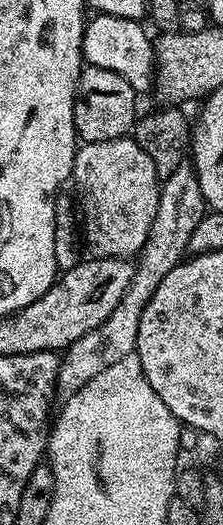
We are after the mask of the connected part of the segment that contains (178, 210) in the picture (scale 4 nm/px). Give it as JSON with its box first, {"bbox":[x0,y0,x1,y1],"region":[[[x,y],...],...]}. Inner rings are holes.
{"bbox":[57,165,207,397],"region":[[[183,165],[171,173],[160,184],[161,196],[155,209],[155,221],[151,221],[149,236],[145,246],[141,248],[135,259],[131,285],[127,285],[127,293],[115,305],[111,317],[103,321],[91,333],[83,333],[79,341],[65,348],[61,355],[61,368],[57,374],[58,396],[68,397],[79,393],[91,377],[99,377],[107,365],[115,365],[115,361],[123,361],[123,357],[134,354],[137,349],[137,334],[139,333],[139,317],[143,317],[143,309],[147,301],[159,289],[159,281],[175,269],[177,263],[186,258],[187,248],[191,241],[191,233],[199,225],[199,221],[207,214],[207,204],[203,197],[203,189],[199,189],[197,174],[192,166]]]}

